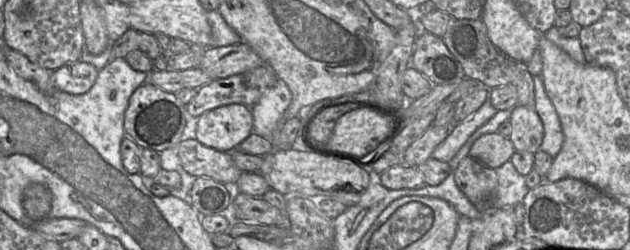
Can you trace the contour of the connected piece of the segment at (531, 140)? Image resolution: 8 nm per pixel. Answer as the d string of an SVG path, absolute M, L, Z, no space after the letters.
M517 104L511 109L509 121L511 123L509 139L515 151L534 154L540 150L544 129L533 107Z

